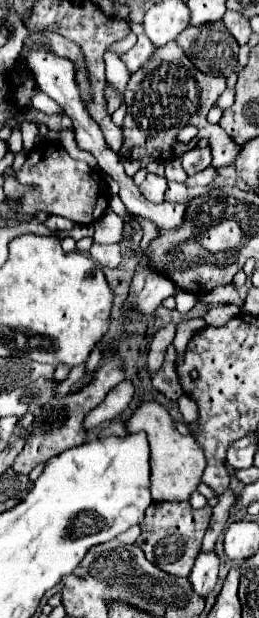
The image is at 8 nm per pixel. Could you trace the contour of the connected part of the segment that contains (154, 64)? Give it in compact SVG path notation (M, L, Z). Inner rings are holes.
M169 42L157 48L155 54L149 58L149 62L145 62L145 66L141 66L129 78L129 84L125 90L127 114L123 122L123 146L119 150L119 156L131 158L131 160L141 160L145 156L167 160L177 152L175 134L185 124L193 124L199 128L197 138L211 138L209 144L211 144L211 150L217 152L217 168L235 162L239 154L239 146L229 136L221 140L223 130L207 122L207 112L215 106L223 90L225 90L225 78L205 76L203 72L199 72L191 64L191 60L185 56L185 52L179 48L177 42Z

